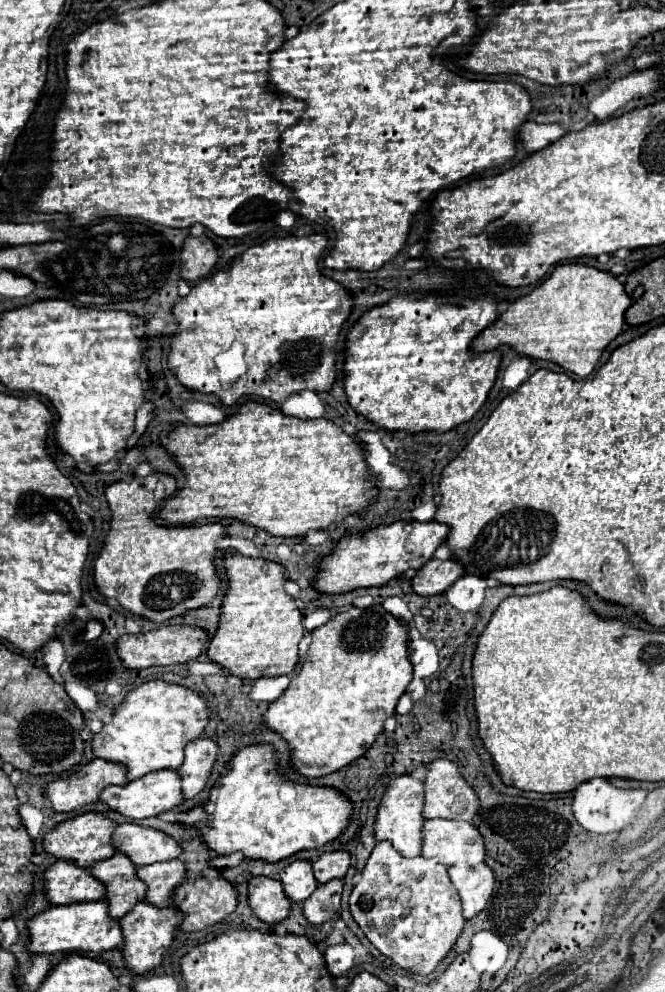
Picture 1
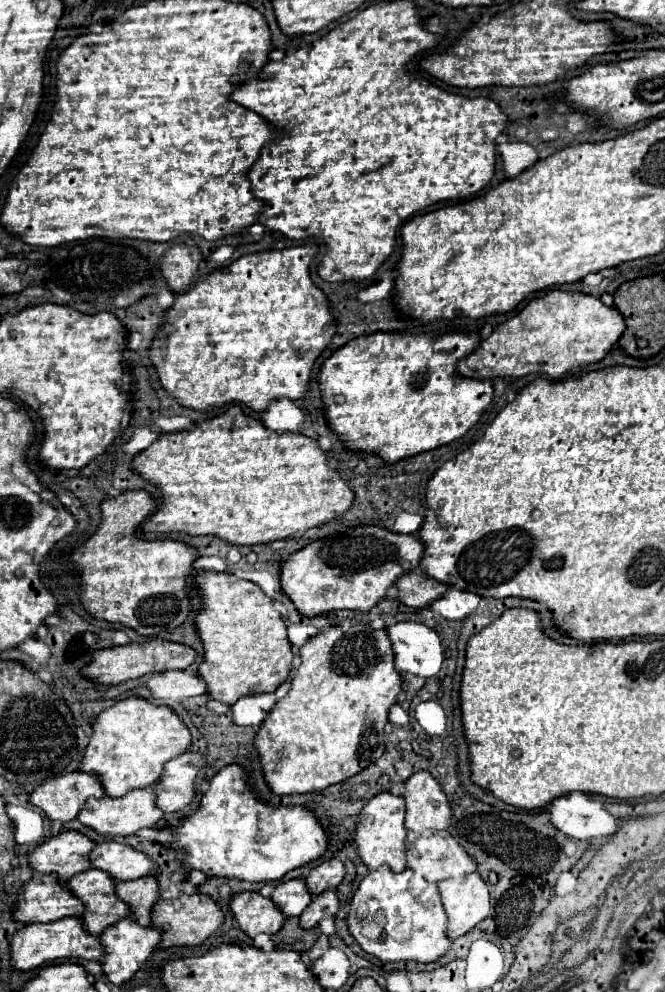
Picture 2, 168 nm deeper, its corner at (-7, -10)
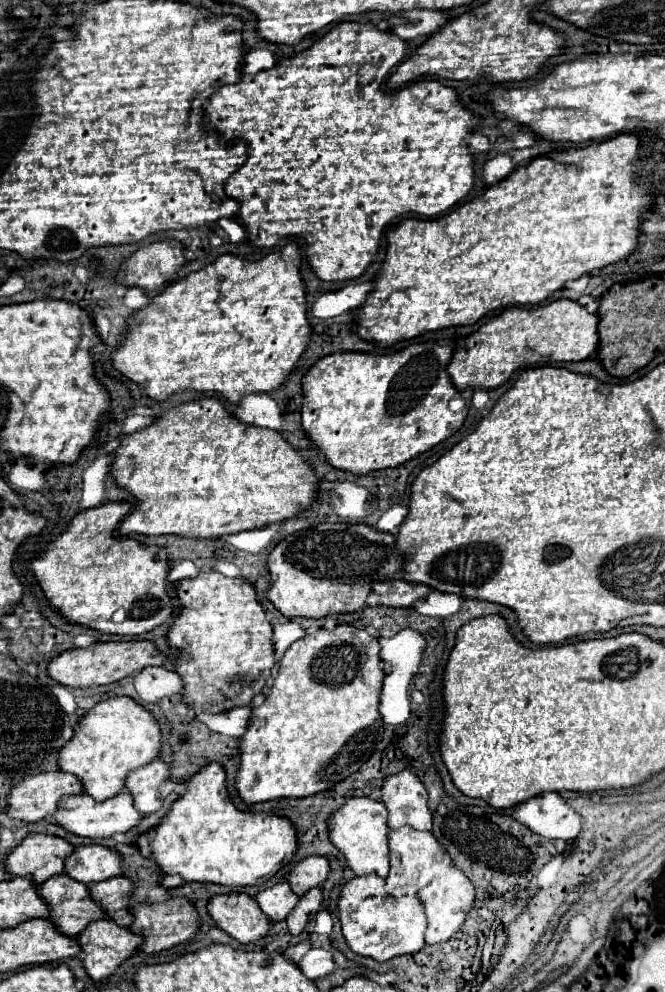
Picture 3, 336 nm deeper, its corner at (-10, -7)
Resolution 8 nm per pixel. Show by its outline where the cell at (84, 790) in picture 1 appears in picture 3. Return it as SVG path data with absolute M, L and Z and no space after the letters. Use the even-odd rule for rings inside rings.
M55 771L55 773L39 773L39 775L31 775L27 779L23 779L17 787L11 789L9 793L9 817L13 819L21 819L21 821L41 821L45 817L49 817L51 813L55 813L55 809L59 809L59 801L67 795L79 795L83 793L83 783L73 775L73 773L63 773L63 771Z

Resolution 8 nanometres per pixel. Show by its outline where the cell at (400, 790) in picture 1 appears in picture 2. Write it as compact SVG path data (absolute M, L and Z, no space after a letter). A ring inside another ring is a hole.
M382 792L366 802L362 808L358 820L356 820L356 830L354 830L354 844L358 848L358 856L362 864L368 870L376 870L378 866L388 866L392 872L402 872L404 870L404 844L406 828L404 828L404 800L398 796L392 796L390 792Z

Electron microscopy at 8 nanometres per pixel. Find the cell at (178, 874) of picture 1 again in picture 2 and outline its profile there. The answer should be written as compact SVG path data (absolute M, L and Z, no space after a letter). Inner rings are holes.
M154 876L118 882L114 886L114 894L130 906L130 912L140 926L150 926L150 912L158 900L158 882Z

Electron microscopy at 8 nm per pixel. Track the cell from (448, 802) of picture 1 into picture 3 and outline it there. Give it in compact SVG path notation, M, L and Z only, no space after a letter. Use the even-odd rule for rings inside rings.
M403 769L401 773L385 779L381 801L389 811L387 823L391 829L405 825L421 831L433 829L433 813L427 805L427 789L409 769Z

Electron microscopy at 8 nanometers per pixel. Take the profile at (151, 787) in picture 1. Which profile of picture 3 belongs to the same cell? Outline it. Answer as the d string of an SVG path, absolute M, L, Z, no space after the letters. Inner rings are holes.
M127 791L115 795L115 797L107 799L107 801L95 801L87 793L65 797L59 803L57 813L51 815L51 821L65 827L69 833L75 833L75 835L81 835L81 837L91 837L91 839L113 837L115 833L127 833L129 829L139 825L141 819L143 819L143 813L137 813L137 809L135 809L135 805L131 801L131 793L127 793Z

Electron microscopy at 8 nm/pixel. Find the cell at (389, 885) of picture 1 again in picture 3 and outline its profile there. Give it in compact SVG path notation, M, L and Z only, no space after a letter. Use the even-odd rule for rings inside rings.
M361 875L351 879L341 893L339 899L339 919L341 931L349 943L349 947L365 957L373 957L375 961L387 961L397 955L417 953L425 943L427 915L423 915L423 903L417 895L405 895L397 899L387 891L385 879L379 875Z

